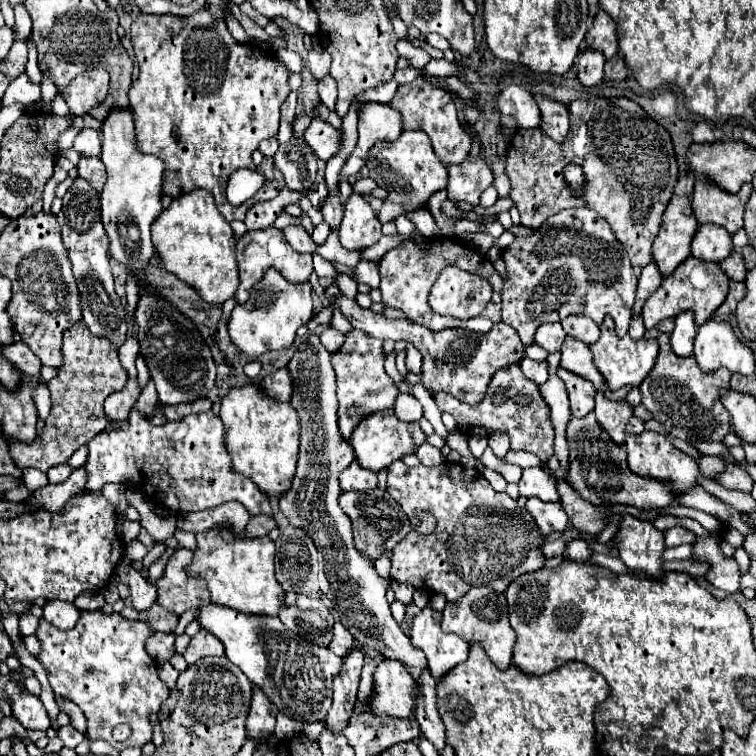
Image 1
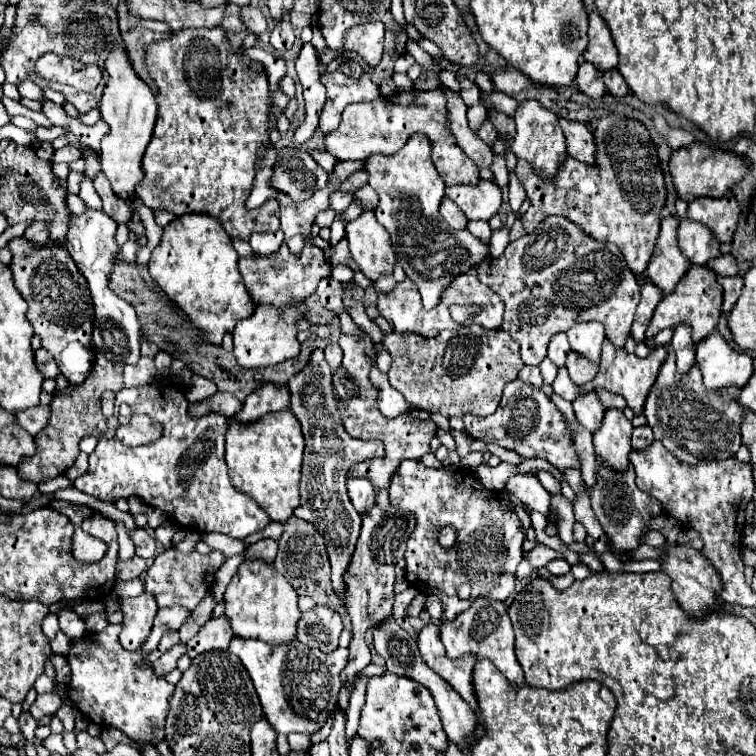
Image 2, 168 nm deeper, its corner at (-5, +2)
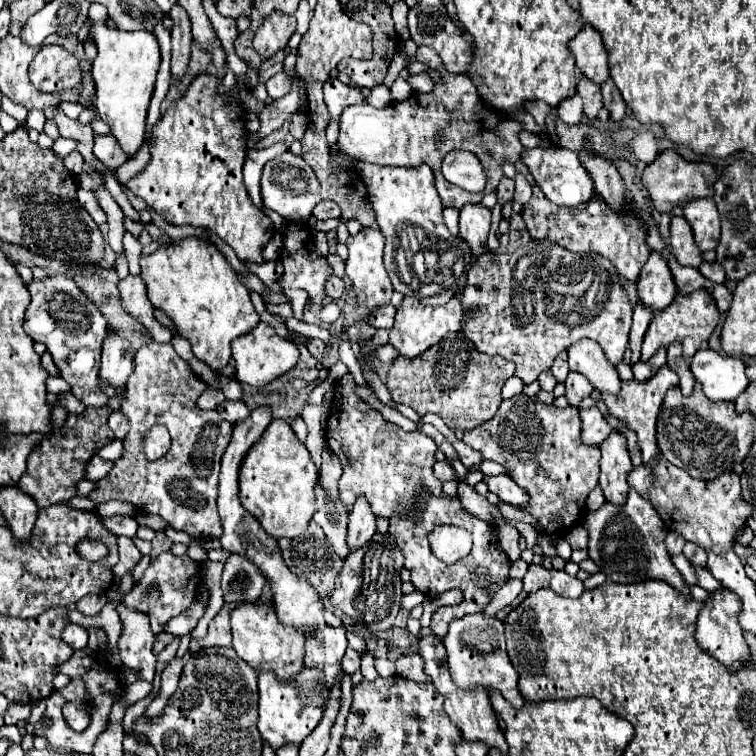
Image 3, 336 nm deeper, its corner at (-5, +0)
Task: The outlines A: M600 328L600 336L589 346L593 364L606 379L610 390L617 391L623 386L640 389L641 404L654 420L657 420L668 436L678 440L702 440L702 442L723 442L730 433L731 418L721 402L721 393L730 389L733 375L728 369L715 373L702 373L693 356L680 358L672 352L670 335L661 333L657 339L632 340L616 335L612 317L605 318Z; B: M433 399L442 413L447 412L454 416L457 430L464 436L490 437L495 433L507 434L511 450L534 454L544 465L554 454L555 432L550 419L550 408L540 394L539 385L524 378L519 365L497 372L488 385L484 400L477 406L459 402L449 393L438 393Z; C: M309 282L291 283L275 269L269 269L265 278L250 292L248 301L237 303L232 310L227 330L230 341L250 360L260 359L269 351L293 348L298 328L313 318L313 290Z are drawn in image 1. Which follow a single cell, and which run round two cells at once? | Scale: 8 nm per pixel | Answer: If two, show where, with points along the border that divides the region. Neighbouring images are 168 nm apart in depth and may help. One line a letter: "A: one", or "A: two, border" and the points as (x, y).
A: two, border (657, 339), (657, 356), (653, 366), (639, 387)
B: one
C: one

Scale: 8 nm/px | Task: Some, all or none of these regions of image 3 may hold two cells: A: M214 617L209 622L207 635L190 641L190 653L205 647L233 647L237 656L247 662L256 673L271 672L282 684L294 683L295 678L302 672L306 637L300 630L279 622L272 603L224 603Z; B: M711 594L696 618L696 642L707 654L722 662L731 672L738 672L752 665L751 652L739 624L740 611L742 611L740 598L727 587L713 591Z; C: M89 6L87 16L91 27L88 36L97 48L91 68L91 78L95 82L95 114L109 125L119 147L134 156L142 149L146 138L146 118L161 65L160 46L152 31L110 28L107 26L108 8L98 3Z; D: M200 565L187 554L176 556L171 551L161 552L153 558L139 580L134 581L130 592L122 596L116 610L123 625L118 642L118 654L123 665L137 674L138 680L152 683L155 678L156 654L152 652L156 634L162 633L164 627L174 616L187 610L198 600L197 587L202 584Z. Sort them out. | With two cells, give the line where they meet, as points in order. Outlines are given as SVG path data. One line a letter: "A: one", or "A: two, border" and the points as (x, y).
A: two, border (237, 604), (229, 614), (232, 646)
B: one
C: one
D: two, border (121, 602), (144, 613), (149, 627), (155, 635)

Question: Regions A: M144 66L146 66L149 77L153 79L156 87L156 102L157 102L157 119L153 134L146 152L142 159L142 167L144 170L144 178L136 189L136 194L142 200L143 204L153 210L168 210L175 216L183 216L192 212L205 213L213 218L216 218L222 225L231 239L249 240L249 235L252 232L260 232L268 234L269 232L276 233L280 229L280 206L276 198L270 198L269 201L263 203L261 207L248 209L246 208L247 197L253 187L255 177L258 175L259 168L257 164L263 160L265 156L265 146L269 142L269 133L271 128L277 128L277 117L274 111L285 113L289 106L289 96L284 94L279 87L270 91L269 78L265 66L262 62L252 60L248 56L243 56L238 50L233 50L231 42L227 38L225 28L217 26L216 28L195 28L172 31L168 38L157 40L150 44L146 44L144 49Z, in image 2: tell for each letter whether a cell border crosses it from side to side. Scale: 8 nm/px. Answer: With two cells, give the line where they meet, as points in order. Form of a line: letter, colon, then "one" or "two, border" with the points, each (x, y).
A: one

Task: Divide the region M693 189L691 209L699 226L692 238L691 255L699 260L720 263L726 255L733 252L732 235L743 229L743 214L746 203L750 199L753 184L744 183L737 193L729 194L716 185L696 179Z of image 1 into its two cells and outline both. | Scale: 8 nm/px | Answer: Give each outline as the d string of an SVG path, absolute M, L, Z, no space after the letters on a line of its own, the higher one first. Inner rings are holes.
M696 179L691 195L691 209L698 224L722 226L734 235L743 229L743 214L750 199L753 184L744 183L735 194L729 194L716 185Z
M701 224L691 242L692 257L707 262L716 262L733 252L732 235L722 226Z

